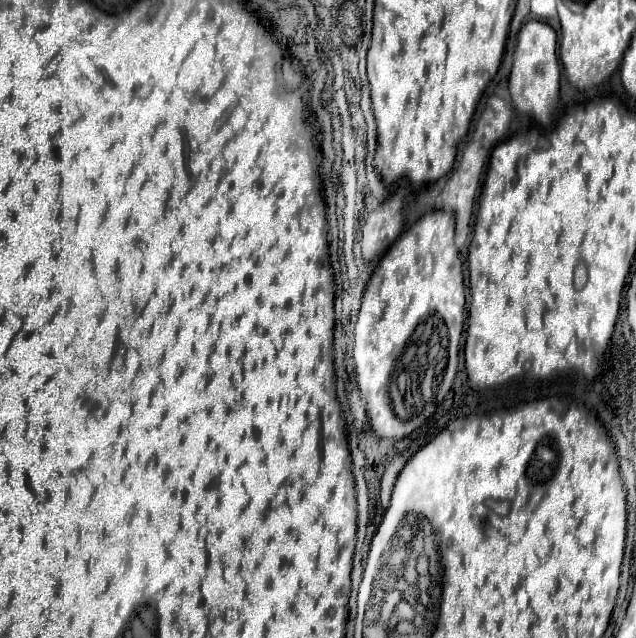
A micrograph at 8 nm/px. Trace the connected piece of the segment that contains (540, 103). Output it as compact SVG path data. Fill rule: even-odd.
M527 21L519 31L519 43L513 55L513 69L509 75L509 91L513 107L521 115L531 115L543 125L555 121L555 109L559 105L559 79L561 67L557 61L557 33L551 25L541 21Z

